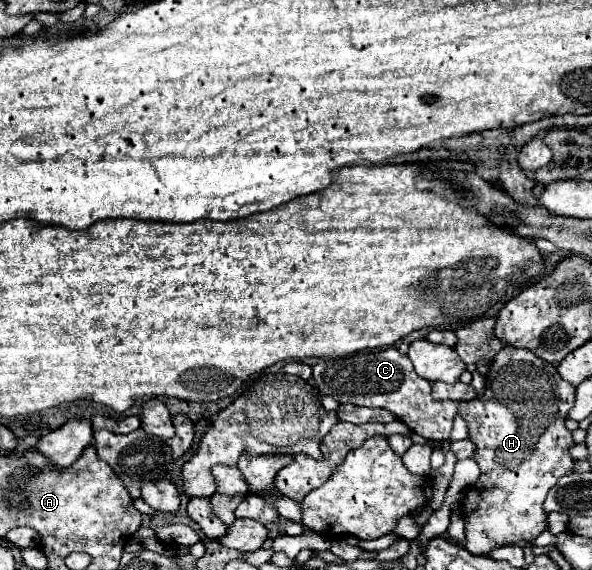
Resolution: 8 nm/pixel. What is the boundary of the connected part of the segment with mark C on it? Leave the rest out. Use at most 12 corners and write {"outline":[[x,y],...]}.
{"outline":[[397,349],[319,361],[313,379],[339,403],[387,409],[445,439],[459,403]]}

